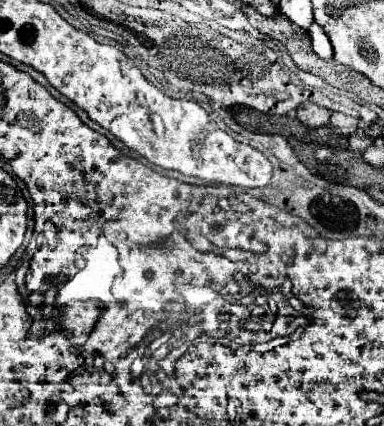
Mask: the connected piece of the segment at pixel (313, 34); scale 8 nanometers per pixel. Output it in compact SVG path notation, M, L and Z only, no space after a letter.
M312 24L310 30L310 40L312 40L312 48L320 58L332 58L332 46L328 42L328 36L324 34L324 30L320 30L318 24Z

